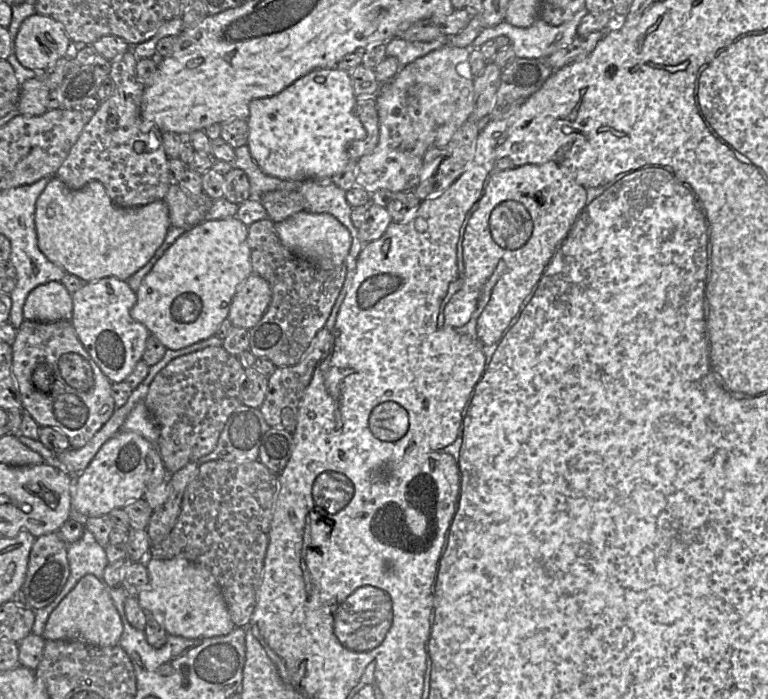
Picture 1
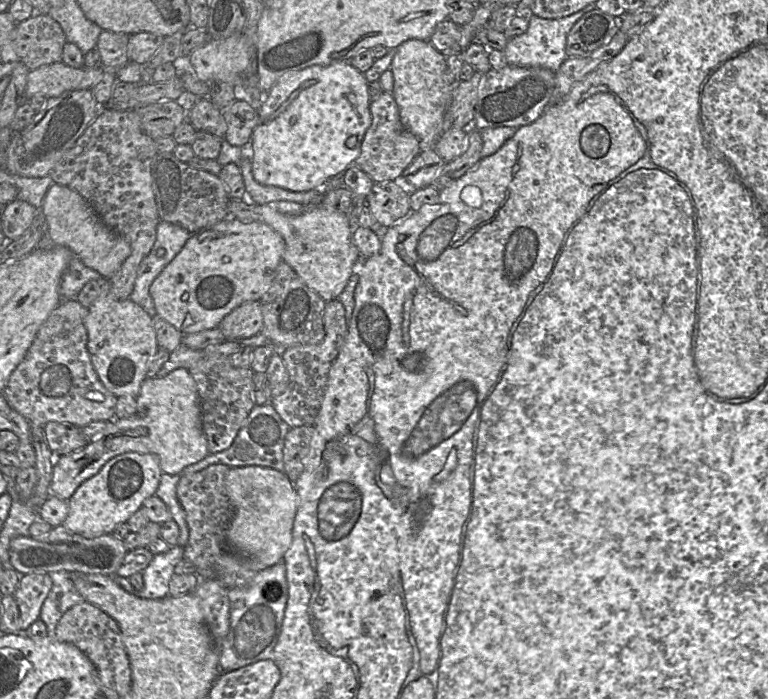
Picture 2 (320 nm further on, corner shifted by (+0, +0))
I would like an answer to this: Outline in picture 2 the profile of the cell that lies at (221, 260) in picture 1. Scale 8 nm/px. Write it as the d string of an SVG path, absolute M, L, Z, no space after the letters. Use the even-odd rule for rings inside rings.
M227 219L191 233L181 251L150 285L156 313L183 334L216 328L232 309L261 299L283 254L281 235L261 222Z

